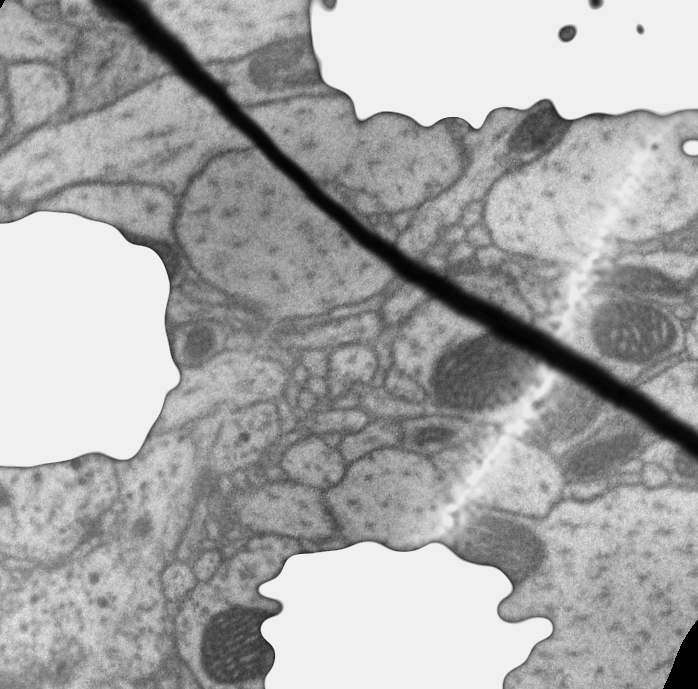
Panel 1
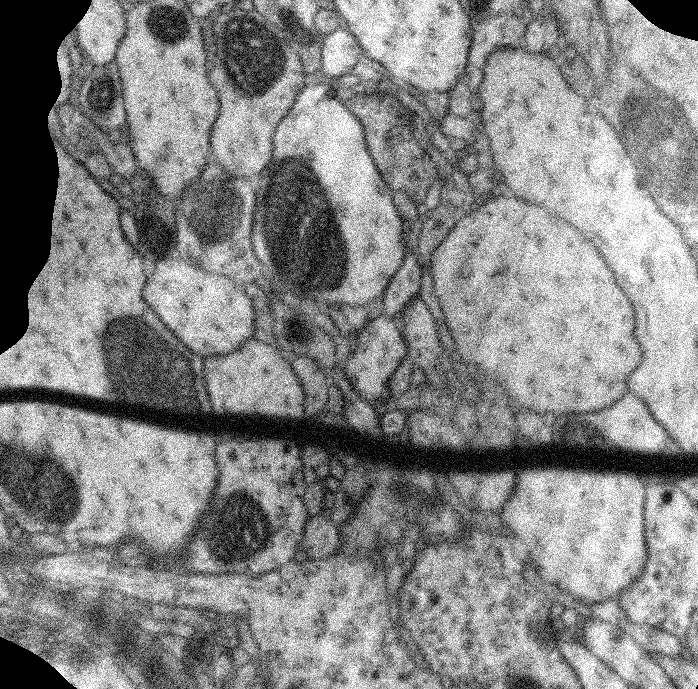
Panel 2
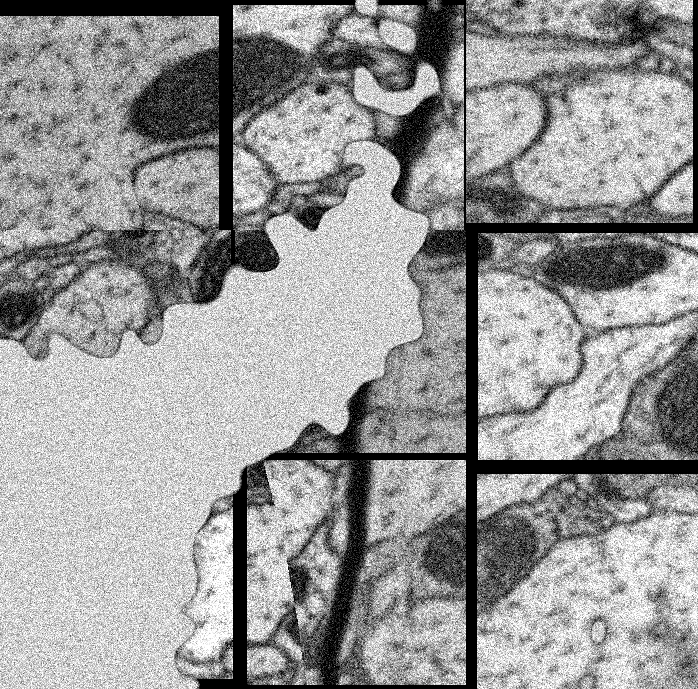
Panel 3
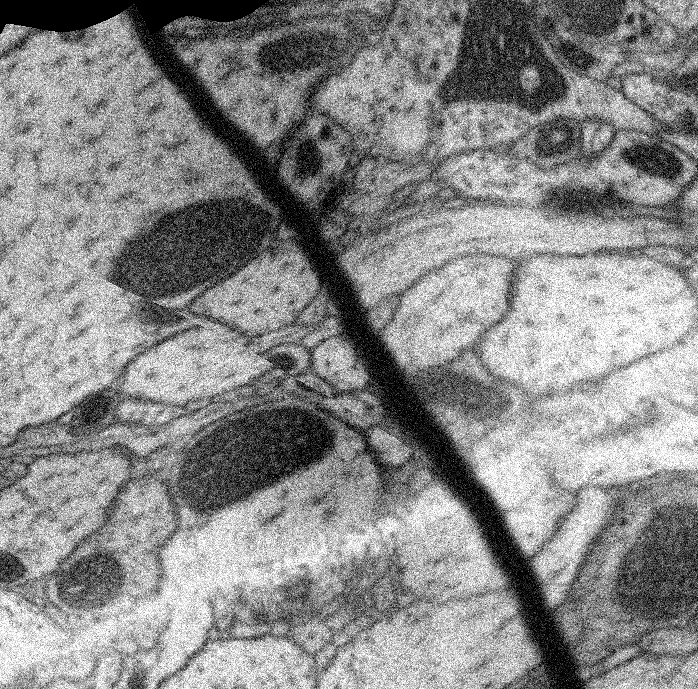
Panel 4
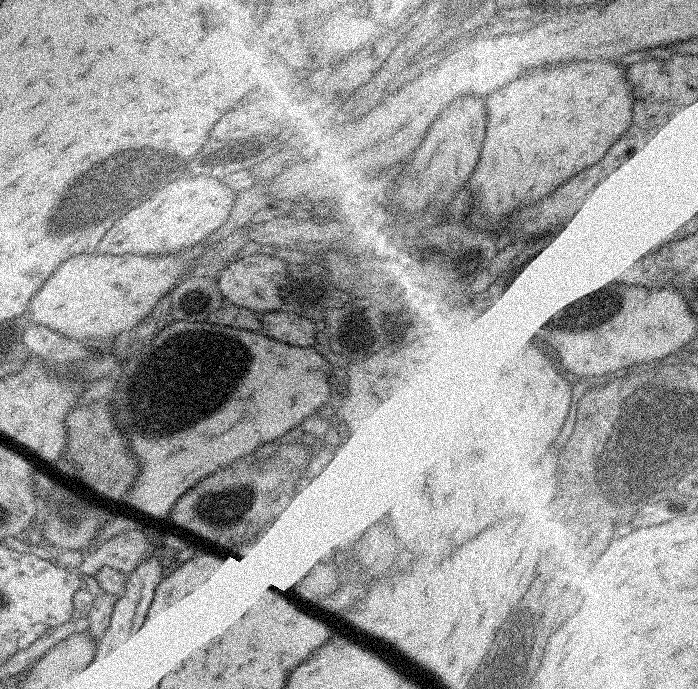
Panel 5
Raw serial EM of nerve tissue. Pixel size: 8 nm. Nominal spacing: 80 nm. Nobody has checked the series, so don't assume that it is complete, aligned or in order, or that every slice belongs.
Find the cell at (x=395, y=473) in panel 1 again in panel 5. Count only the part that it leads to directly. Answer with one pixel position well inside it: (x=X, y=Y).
(x=185, y=211)

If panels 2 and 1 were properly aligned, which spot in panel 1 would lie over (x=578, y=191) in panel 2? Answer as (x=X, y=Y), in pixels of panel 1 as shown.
(x=323, y=160)

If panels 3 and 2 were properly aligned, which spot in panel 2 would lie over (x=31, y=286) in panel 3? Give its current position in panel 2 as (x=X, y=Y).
(x=103, y=139)

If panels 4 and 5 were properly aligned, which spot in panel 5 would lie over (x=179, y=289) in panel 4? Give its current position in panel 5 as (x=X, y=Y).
(x=83, y=239)

